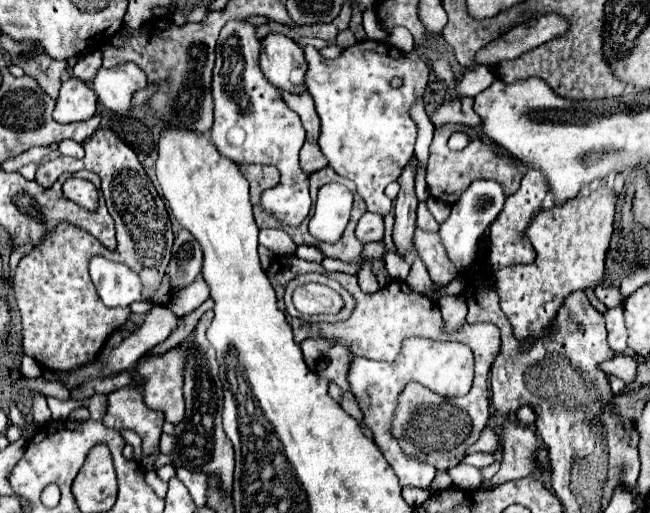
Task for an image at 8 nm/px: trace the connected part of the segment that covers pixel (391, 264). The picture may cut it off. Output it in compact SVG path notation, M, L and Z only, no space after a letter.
M389 251L384 257L385 268L392 280L405 281L409 271L410 265L396 252Z

